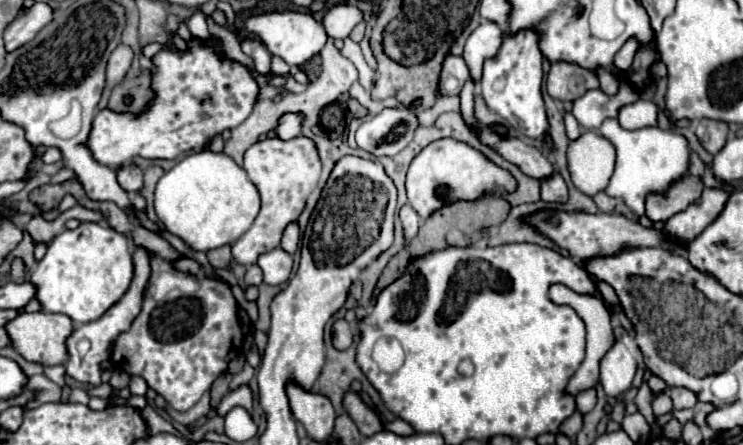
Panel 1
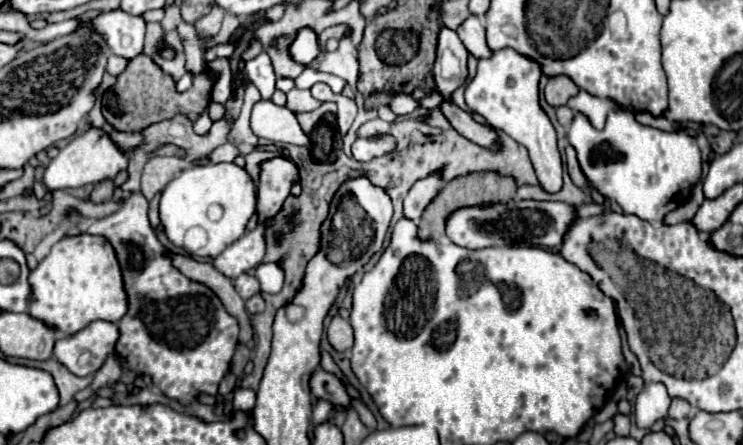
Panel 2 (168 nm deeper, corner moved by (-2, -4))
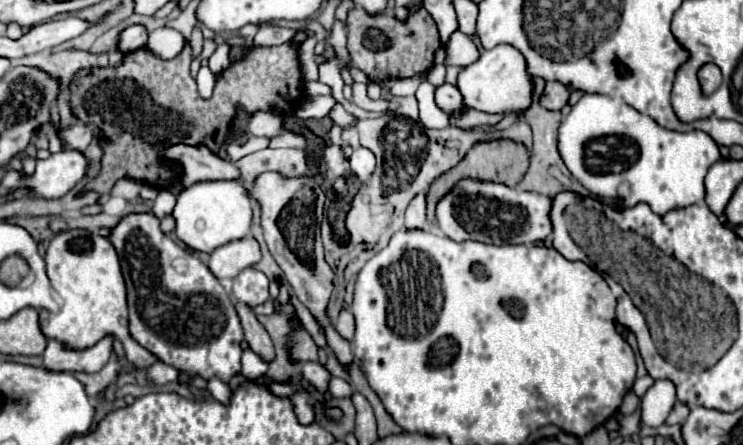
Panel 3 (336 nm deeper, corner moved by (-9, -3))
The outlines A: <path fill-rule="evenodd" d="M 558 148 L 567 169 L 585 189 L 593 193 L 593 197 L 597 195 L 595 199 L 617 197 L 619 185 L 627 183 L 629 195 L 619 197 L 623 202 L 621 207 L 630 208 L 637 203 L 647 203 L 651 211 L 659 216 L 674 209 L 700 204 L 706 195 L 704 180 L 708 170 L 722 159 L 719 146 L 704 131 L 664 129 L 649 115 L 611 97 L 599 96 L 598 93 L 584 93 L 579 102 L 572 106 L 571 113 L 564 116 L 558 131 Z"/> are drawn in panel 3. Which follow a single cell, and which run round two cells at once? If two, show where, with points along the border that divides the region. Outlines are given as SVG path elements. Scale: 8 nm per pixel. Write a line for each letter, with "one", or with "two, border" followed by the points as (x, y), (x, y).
A: one

